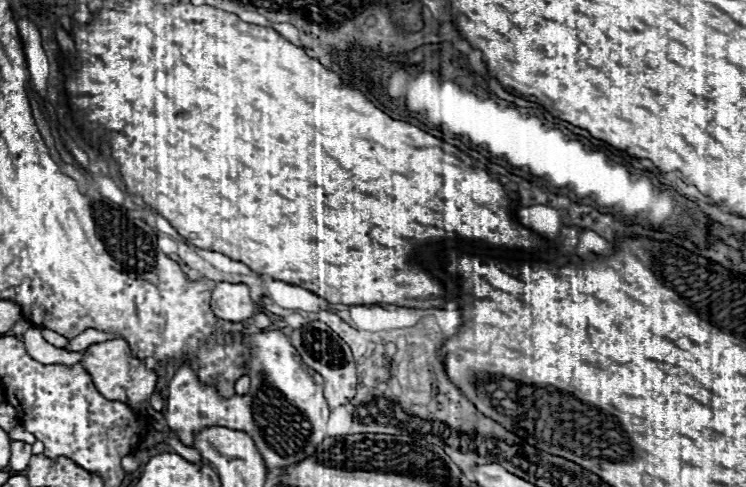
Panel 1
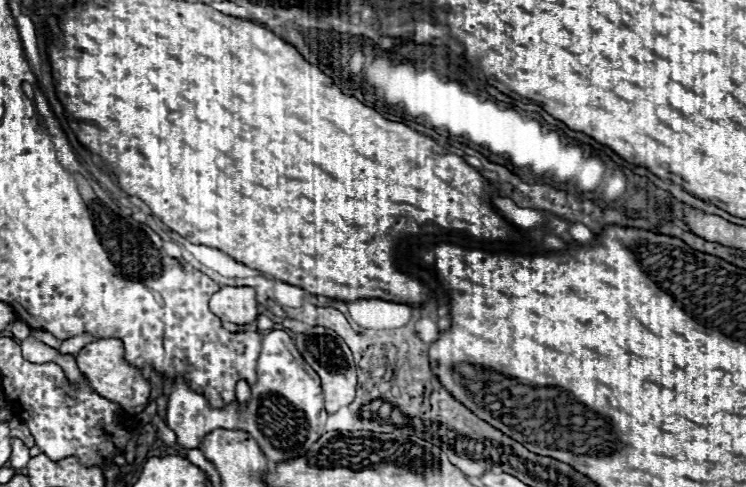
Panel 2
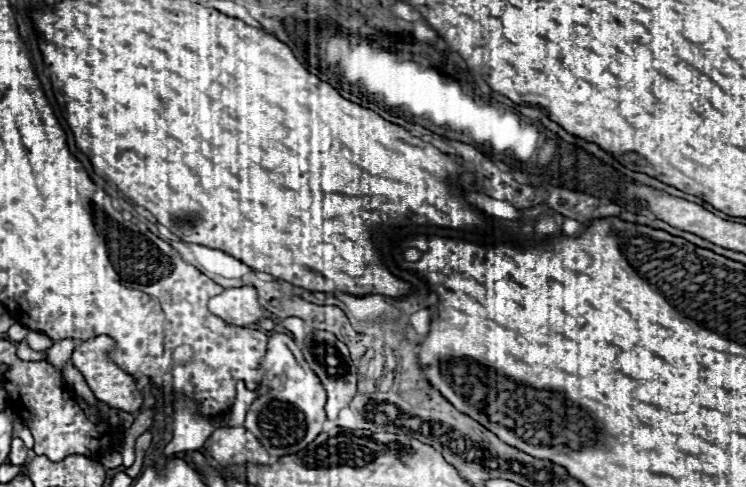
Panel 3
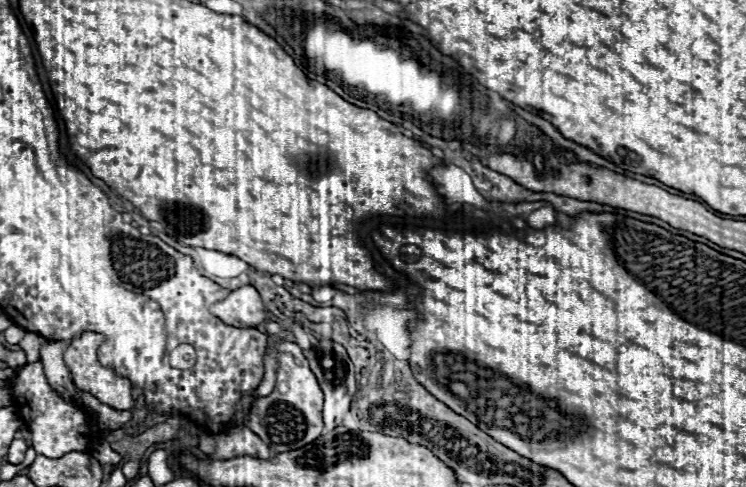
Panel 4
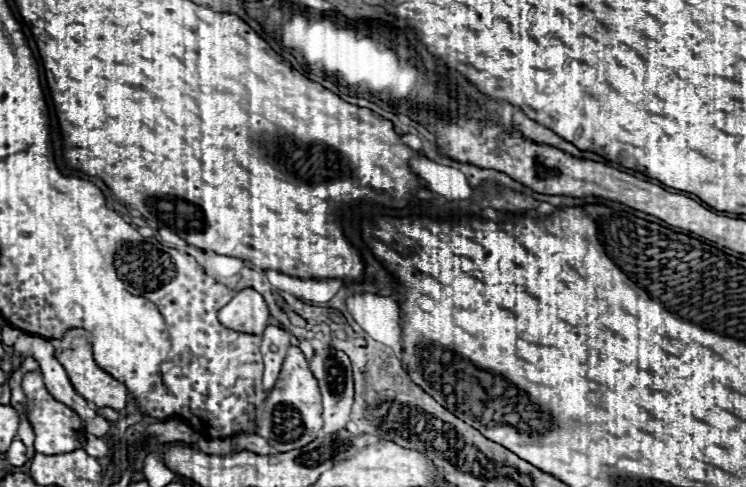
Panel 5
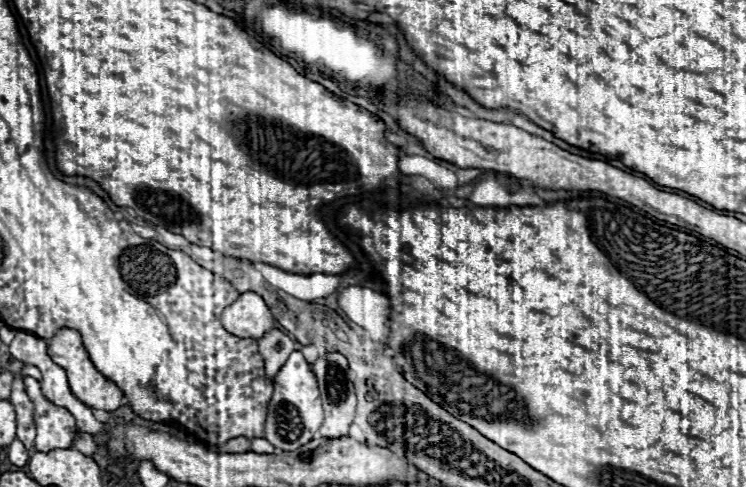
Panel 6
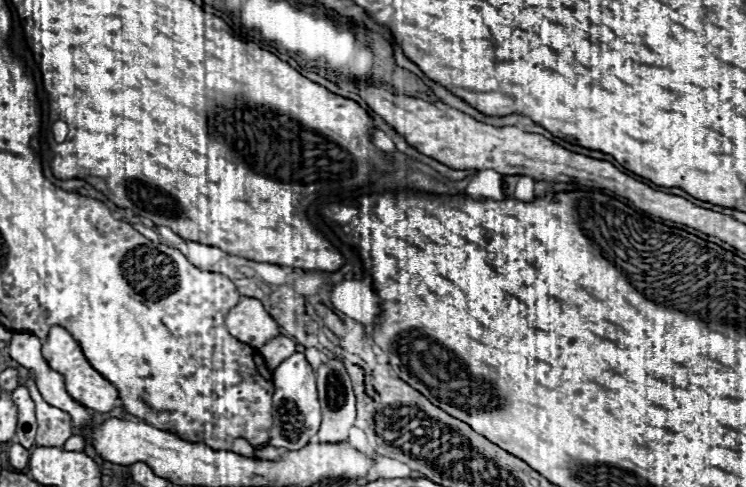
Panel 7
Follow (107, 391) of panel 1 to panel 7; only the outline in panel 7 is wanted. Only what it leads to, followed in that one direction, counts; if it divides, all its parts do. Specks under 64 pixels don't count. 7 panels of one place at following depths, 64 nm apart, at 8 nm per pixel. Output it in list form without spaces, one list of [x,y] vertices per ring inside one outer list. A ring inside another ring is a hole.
[[[54,326],[42,344],[42,354],[48,360],[48,364],[64,376],[66,390],[76,402],[80,402],[86,408],[92,408],[96,412],[110,412],[114,406],[118,406],[118,390],[114,388],[114,384],[110,384],[104,376],[100,376],[90,366],[80,344],[72,338],[72,334],[68,330],[64,330],[62,326]]]

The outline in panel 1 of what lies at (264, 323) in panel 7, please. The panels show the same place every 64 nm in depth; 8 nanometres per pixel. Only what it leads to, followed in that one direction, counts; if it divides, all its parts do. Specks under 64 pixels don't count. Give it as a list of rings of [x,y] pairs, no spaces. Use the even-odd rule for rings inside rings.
[[[218,282],[212,290],[212,312],[230,322],[248,320],[254,314],[254,302],[246,284]]]

